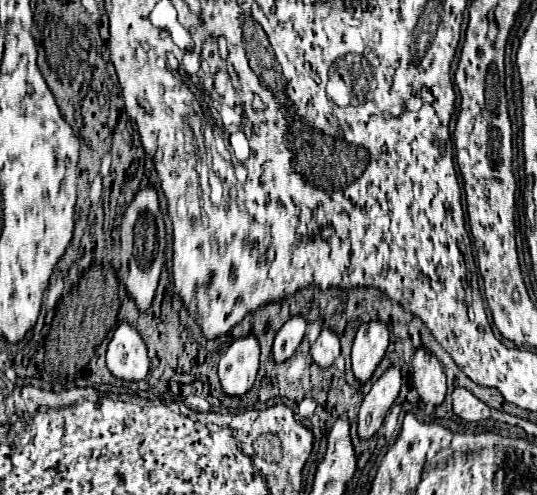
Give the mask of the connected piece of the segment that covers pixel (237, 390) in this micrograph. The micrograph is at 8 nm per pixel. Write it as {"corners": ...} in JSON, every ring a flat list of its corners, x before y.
{"corners":[[255,336,235,340,219,360,219,378,225,394,243,396,259,370,259,342]]}

